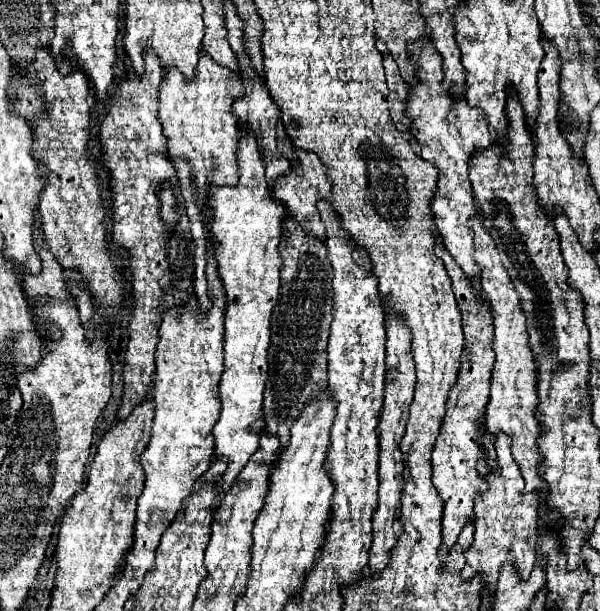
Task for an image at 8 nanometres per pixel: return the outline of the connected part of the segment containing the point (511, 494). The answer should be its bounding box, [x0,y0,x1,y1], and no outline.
[463,435,539,595]

